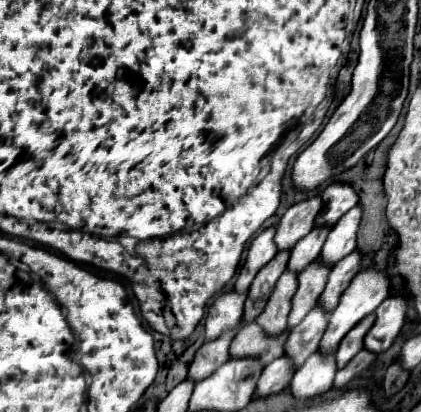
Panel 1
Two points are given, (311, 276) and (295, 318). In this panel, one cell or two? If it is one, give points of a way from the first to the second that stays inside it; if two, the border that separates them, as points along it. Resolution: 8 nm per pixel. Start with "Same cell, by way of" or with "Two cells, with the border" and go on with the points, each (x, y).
Same cell, by way of (307, 296)

